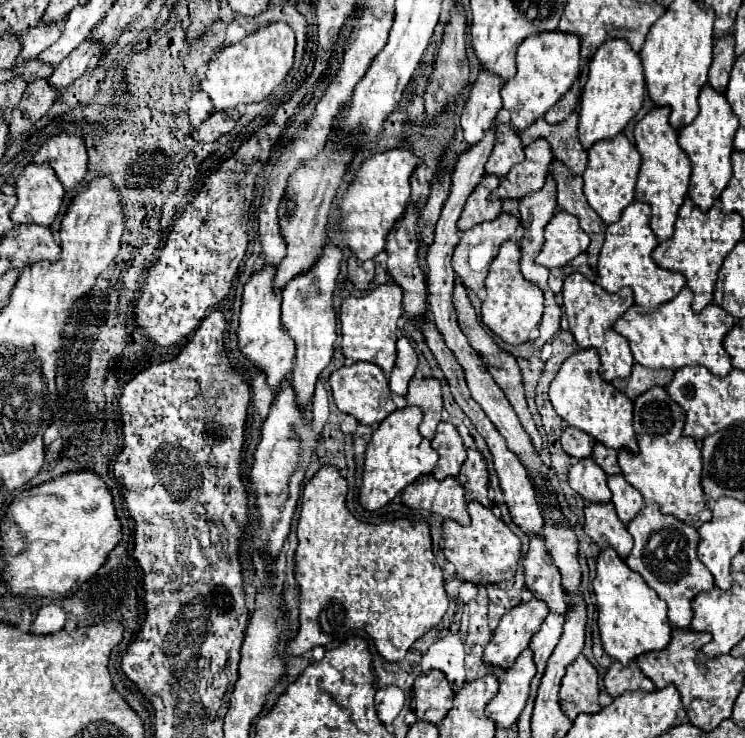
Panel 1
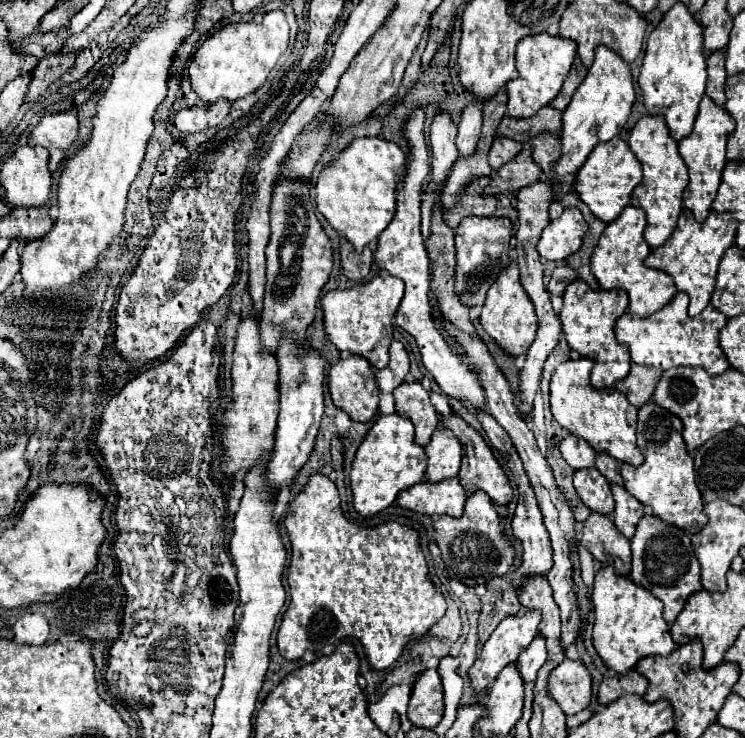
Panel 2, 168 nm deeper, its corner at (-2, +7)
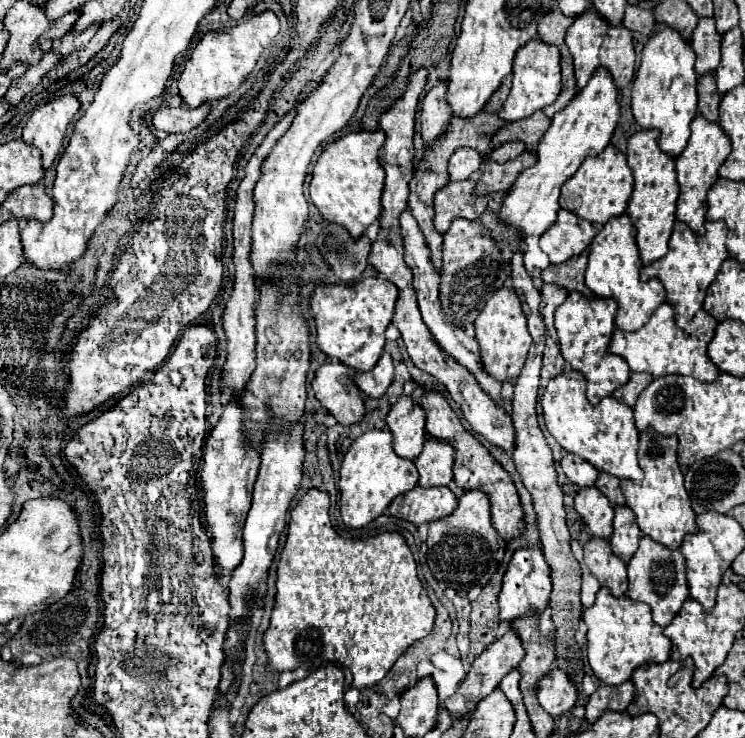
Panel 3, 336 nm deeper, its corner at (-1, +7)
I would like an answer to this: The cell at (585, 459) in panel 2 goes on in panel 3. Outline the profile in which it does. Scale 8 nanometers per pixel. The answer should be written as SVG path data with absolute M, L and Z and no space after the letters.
M566 453L564 459L560 461L560 465L562 465L562 471L566 473L568 481L574 483L580 489L592 487L596 483L596 479L598 479L596 469L590 463L586 463L584 459L576 457L574 453Z

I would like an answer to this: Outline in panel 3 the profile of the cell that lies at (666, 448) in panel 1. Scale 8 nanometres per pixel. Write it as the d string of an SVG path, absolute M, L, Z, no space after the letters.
M658 433L640 435L640 467L644 471L644 481L634 485L632 481L620 481L620 489L626 497L626 507L634 511L636 523L644 535L666 545L668 549L678 549L684 535L696 533L696 515L690 507L690 497L684 489L684 475L676 461L676 437L662 437Z

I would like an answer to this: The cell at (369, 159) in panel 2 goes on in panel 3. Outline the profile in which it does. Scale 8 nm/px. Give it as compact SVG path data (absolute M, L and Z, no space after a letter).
M378 131L348 133L328 143L312 169L310 199L326 221L338 223L356 239L370 223L380 217L380 197L384 189L384 169L378 161L378 149L384 145L386 135Z

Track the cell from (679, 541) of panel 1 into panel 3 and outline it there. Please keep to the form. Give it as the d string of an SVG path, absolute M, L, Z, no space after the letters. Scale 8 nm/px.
M650 537L640 539L640 547L628 563L628 593L632 601L642 601L650 605L652 619L656 625L666 627L682 603L688 599L688 585L686 585L686 561L680 549L670 551L660 543L652 541Z

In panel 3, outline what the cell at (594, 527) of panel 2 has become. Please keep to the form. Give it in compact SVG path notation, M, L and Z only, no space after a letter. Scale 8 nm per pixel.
M592 539L584 545L584 563L602 587L610 589L614 597L626 595L628 579L626 565L612 553L610 543L604 539Z

